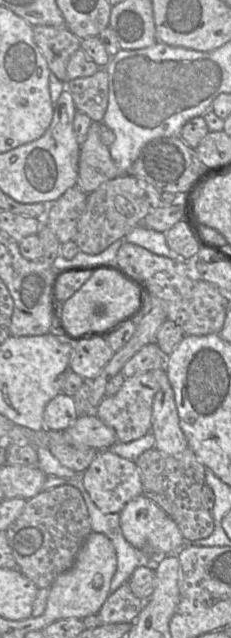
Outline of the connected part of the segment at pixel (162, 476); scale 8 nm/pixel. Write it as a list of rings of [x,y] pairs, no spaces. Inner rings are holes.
[[[154,447],[143,452],[135,463],[139,468],[143,495],[159,505],[174,520],[186,541],[205,539],[213,533],[212,512],[203,502],[206,467],[196,459],[191,448],[169,455]]]

